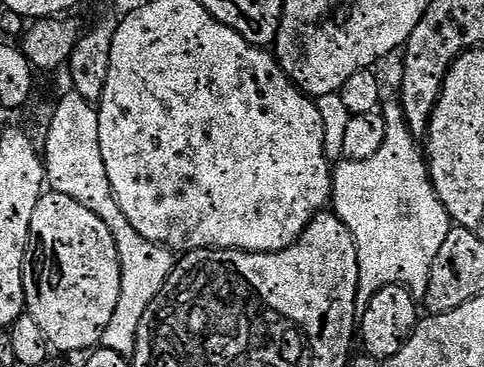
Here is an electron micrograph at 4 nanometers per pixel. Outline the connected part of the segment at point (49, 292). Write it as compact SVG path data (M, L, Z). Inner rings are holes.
M48 190L29 209L24 224L21 284L25 313L34 320L47 345L58 350L86 350L97 347L102 333L118 306L122 292L122 265L118 260L118 245L110 229L92 212L63 193Z

